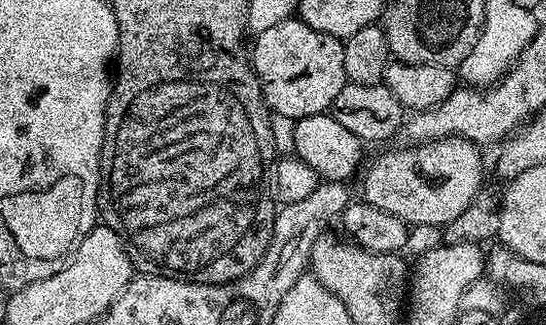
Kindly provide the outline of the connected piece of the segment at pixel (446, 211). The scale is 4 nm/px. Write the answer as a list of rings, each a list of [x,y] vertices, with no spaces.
[[[444,138],[440,142],[425,144],[406,144],[403,150],[390,150],[383,158],[378,159],[366,174],[362,182],[361,197],[372,208],[380,208],[380,212],[388,212],[396,216],[407,227],[430,224],[445,228],[472,200],[478,191],[483,189],[482,154],[479,143],[469,142],[467,138]]]

